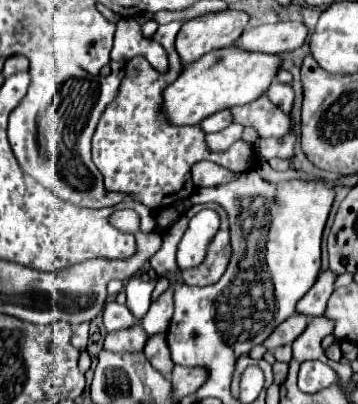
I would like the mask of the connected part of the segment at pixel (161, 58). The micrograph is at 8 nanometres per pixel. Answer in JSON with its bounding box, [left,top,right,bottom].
[112,18,168,72]

